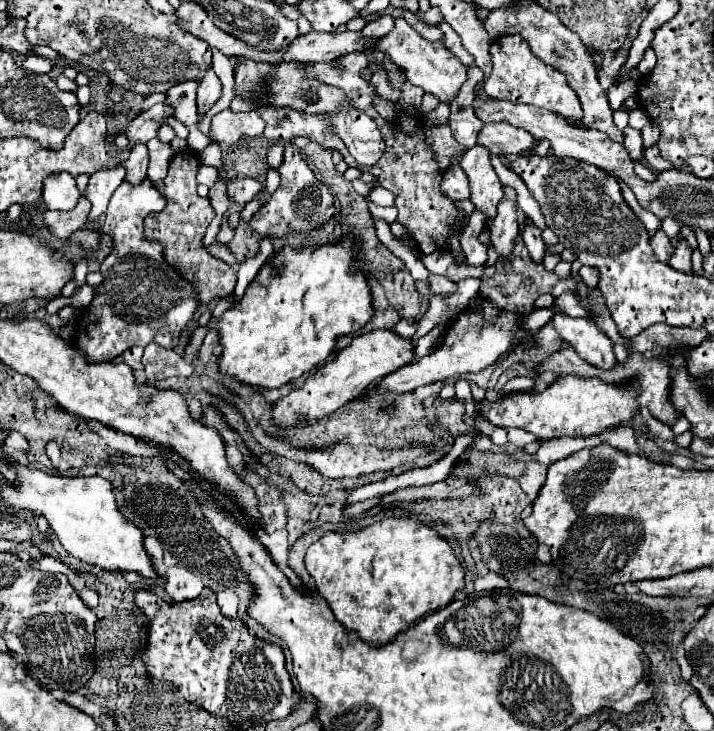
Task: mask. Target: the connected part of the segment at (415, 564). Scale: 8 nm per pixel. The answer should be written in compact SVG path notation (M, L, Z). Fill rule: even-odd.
M388 517L370 527L350 533L326 533L306 551L306 569L316 583L316 591L328 599L336 619L356 631L370 645L386 645L400 631L418 619L446 607L458 589L464 587L464 569L454 557L452 547L424 523L406 517Z

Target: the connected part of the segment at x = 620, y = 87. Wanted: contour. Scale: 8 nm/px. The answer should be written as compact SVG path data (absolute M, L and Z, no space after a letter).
M630 81L612 83L612 85L608 87L608 101L610 101L610 107L612 107L614 111L618 111L620 105L622 105L622 101L624 101L626 97L634 95L634 93L636 93L636 91L632 91L632 83L630 83Z

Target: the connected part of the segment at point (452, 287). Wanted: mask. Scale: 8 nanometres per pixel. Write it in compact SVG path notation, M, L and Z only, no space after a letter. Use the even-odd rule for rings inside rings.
M430 274L429 284L432 295L446 297L446 295L452 295L456 291L456 283L441 275Z

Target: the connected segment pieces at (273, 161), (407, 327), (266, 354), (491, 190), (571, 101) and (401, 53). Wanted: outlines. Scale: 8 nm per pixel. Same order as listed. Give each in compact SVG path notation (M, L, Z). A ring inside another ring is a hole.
M278 143L270 145L270 149L268 149L268 167L272 167L272 169L280 167L280 163L282 163L282 151L284 151L282 145L278 145Z
M400 319L400 321L394 325L392 331L394 331L398 337L402 337L402 339L410 339L410 337L416 333L416 323L408 323L408 321Z
M344 235L340 243L330 243L316 251L284 251L264 265L248 285L240 307L232 307L220 319L212 319L208 323L210 329L218 331L222 345L222 355L218 359L220 375L238 379L254 389L278 389L290 379L302 377L314 365L324 365L328 355L334 351L336 337L356 333L374 313L364 273L348 273L352 257L352 237Z
M472 147L464 153L460 167L470 179L470 201L480 213L486 215L486 231L490 229L498 203L504 197L502 183L490 163L490 151L486 147Z
M506 35L496 39L490 47L490 55L492 55L492 73L484 83L484 91L488 95L498 95L500 99L512 103L536 105L560 113L562 117L572 121L582 119L582 107L578 95L568 87L566 77L560 71L554 71L554 67L542 63L536 55L532 55L530 47L522 41L520 35Z
M396 19L396 27L392 33L388 33L380 43L378 49L388 53L388 57L398 63L406 71L406 77L412 85L422 87L426 93L434 95L440 103L452 105L458 97L458 91L462 83L466 81L466 67L444 47L442 41L426 41L422 39L404 19Z

